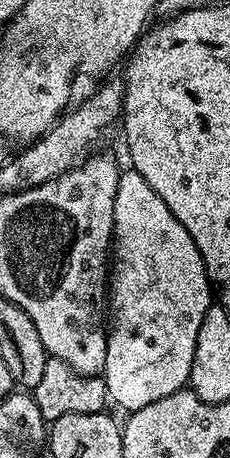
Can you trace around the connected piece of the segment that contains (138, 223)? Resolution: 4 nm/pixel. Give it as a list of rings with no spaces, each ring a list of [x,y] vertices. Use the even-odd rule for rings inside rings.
[[[135,169],[121,170],[118,177],[106,303],[110,308],[110,322],[106,327],[108,340],[102,378],[109,400],[113,404],[116,402],[124,413],[131,413],[151,405],[153,401],[162,401],[162,397],[170,397],[170,393],[185,390],[192,377],[198,328],[202,325],[202,317],[206,317],[206,309],[213,306],[214,292],[198,253],[198,245],[194,245],[178,217],[170,213],[166,201],[150,189],[150,181]]]

